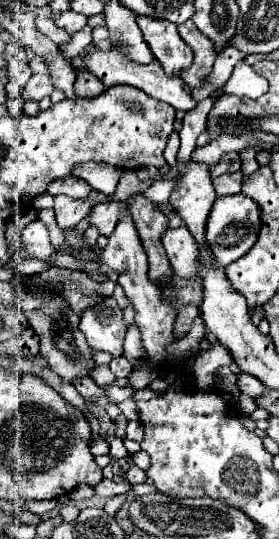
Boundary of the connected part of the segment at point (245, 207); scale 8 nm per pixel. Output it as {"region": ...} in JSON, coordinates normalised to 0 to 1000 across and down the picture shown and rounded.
{"region":[[[871,360],[778,367],[742,408],[742,449],[771,486],[806,497],[871,471],[885,471],[914,453],[914,442],[928,438],[928,423],[935,423],[935,386],[928,378],[914,378],[914,371]]]}

